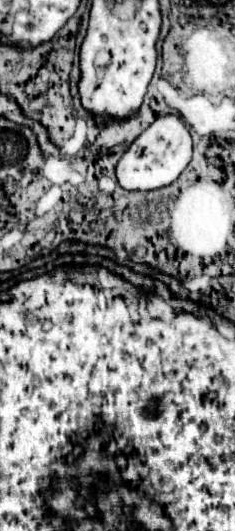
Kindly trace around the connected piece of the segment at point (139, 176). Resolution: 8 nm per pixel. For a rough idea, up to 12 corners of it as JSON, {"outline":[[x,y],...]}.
{"outline":[[159,117],[117,163],[123,189],[171,185],[189,165],[191,133]]}

